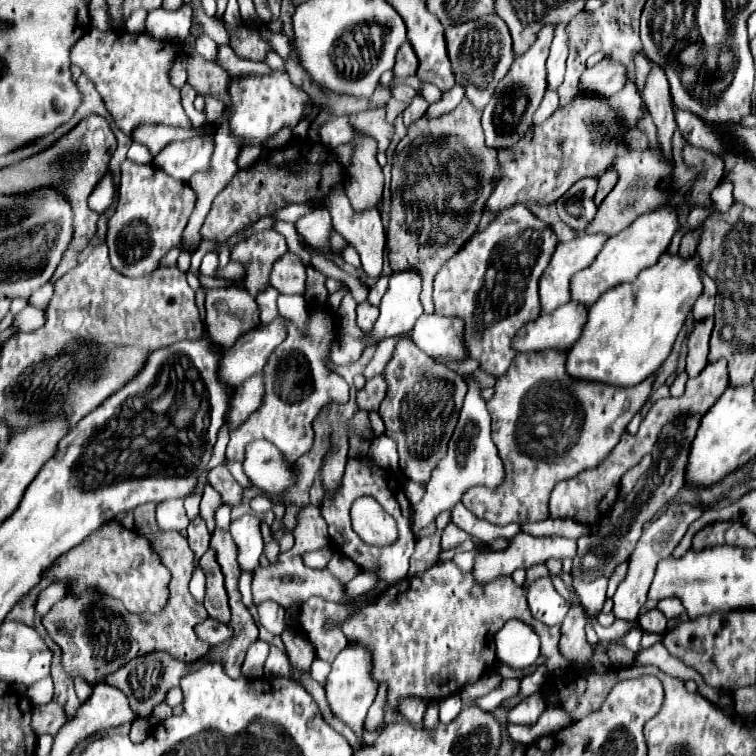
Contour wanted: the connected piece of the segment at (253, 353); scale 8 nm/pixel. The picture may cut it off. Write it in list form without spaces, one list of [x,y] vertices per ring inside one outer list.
[[[276,319],[270,325],[256,327],[244,333],[230,349],[224,349],[220,357],[220,367],[218,367],[220,377],[228,385],[238,387],[252,375],[260,373],[264,367],[264,361],[268,361],[270,353],[286,337],[284,323],[286,323],[284,319]]]

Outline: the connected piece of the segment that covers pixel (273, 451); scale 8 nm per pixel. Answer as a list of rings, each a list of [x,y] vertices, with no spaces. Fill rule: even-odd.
[[[264,439],[248,443],[242,467],[250,483],[270,495],[282,497],[286,489],[294,483],[292,469],[284,461],[282,453]]]

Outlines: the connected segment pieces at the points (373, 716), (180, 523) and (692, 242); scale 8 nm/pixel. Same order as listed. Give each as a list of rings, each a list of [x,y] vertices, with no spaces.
[[[384,685],[378,689],[378,695],[376,695],[376,701],[372,705],[372,709],[368,711],[368,717],[366,717],[366,731],[368,733],[378,733],[380,727],[384,727],[384,703],[386,703],[386,689]]]
[[[164,501],[156,507],[156,521],[162,531],[180,531],[188,527],[188,517],[184,513],[182,501]]]
[[[694,231],[694,233],[690,233],[690,235],[686,235],[686,237],[682,237],[682,243],[680,243],[680,251],[678,251],[678,255],[682,257],[682,259],[688,259],[688,257],[692,257],[694,253],[696,253],[696,241],[698,241],[698,231]]]

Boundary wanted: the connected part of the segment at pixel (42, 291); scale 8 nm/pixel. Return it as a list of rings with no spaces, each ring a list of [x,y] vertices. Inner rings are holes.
[[[46,283],[46,285],[40,287],[36,293],[32,293],[32,297],[28,299],[28,305],[38,307],[38,309],[44,309],[44,305],[48,305],[50,297],[52,297],[52,285]]]

